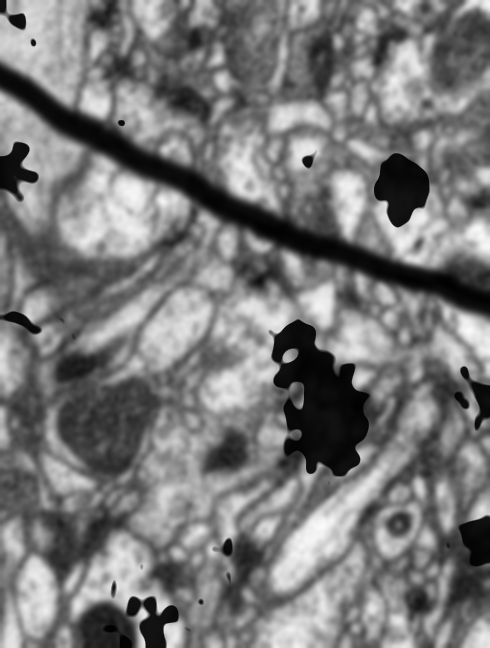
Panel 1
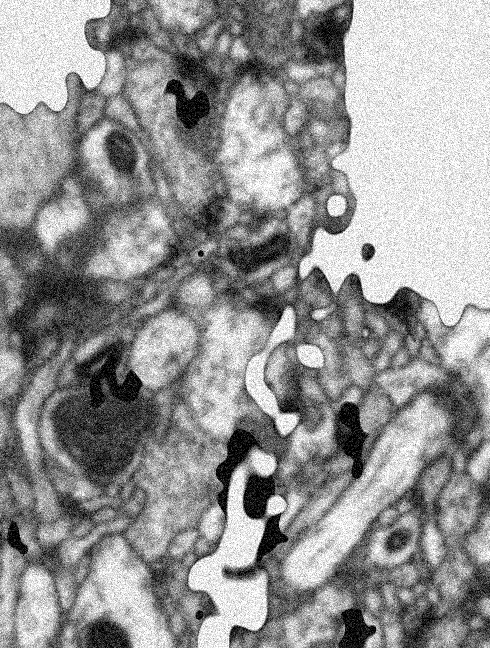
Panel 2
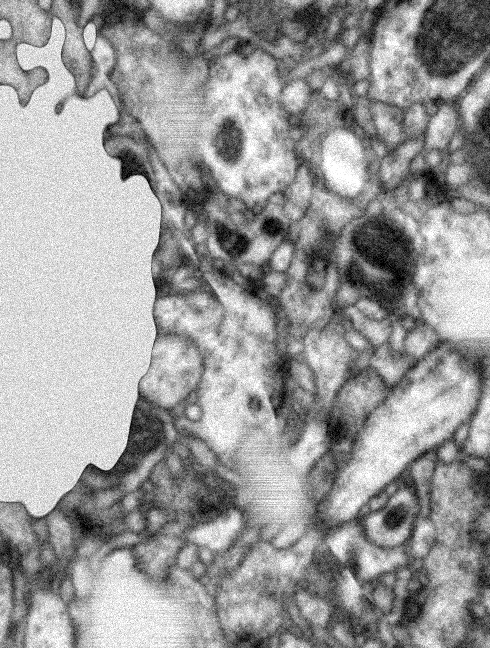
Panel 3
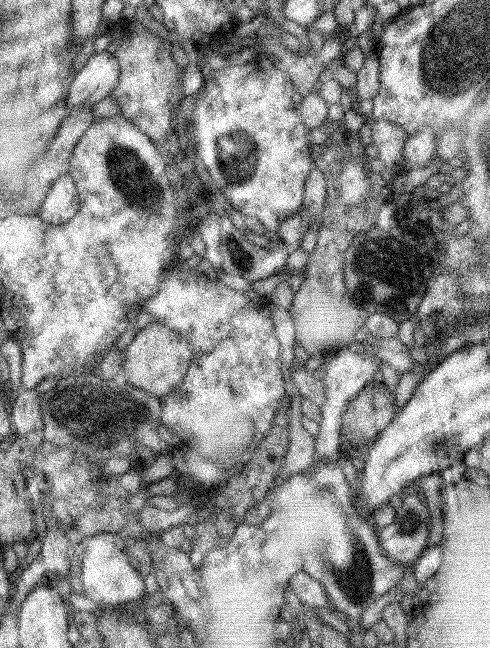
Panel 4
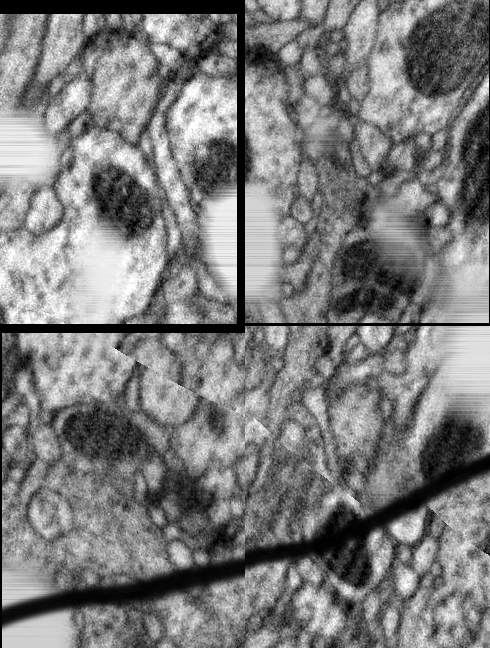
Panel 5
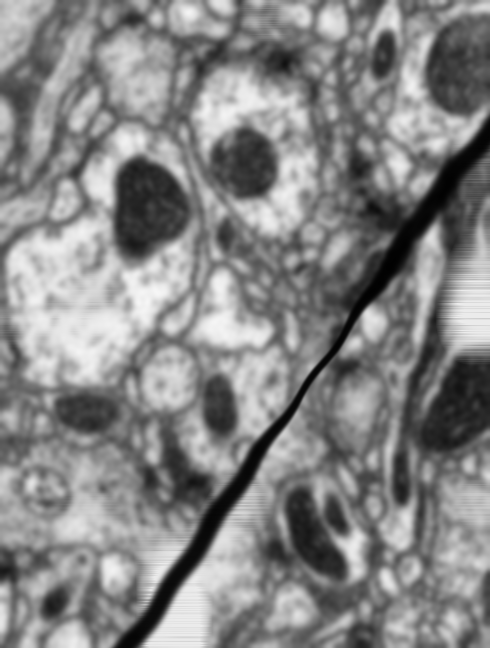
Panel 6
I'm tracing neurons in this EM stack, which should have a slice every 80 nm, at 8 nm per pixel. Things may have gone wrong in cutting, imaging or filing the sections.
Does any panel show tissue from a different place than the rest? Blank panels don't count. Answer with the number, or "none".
none

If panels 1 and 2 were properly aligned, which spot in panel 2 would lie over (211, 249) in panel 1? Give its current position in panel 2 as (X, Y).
(199, 276)

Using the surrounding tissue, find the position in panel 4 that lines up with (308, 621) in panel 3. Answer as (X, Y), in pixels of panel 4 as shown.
(299, 605)

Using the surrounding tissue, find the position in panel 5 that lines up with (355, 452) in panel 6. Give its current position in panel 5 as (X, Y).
(357, 469)

